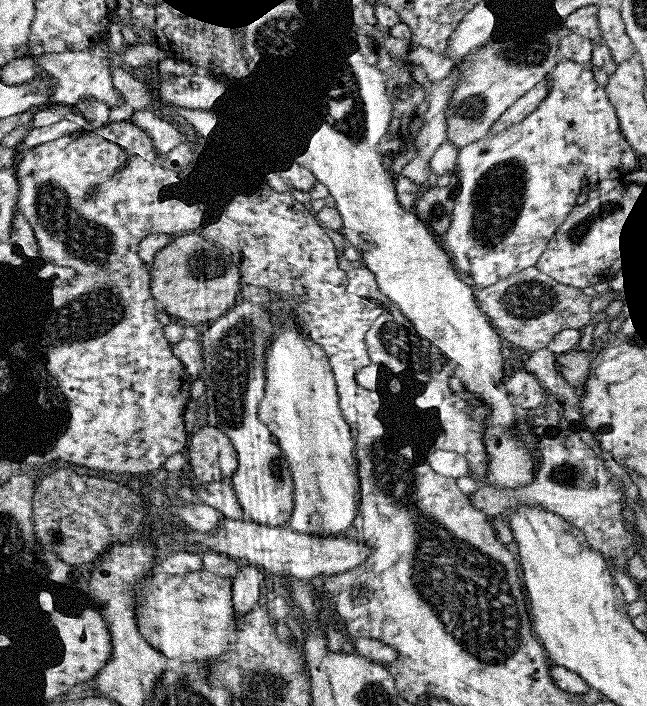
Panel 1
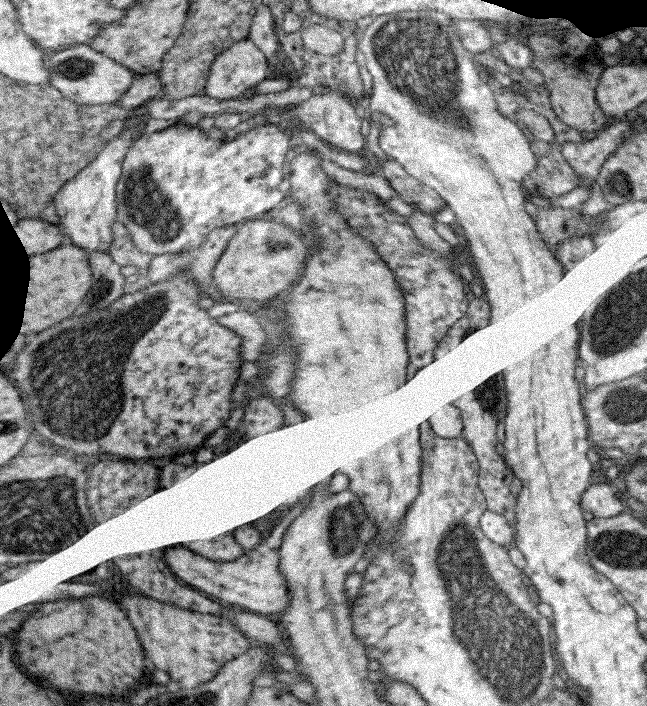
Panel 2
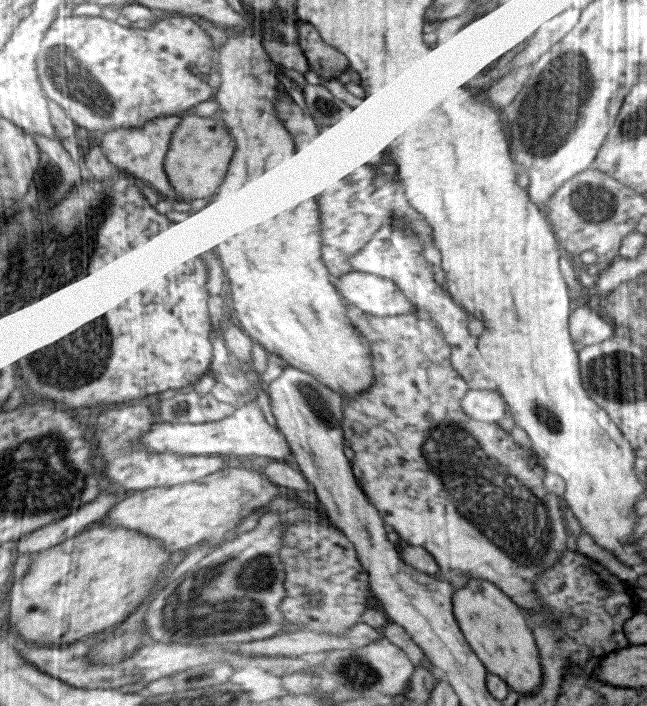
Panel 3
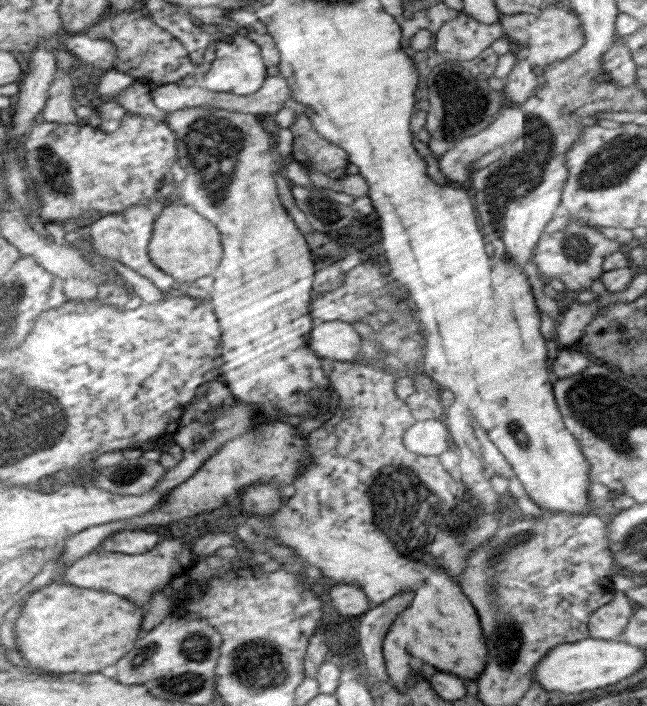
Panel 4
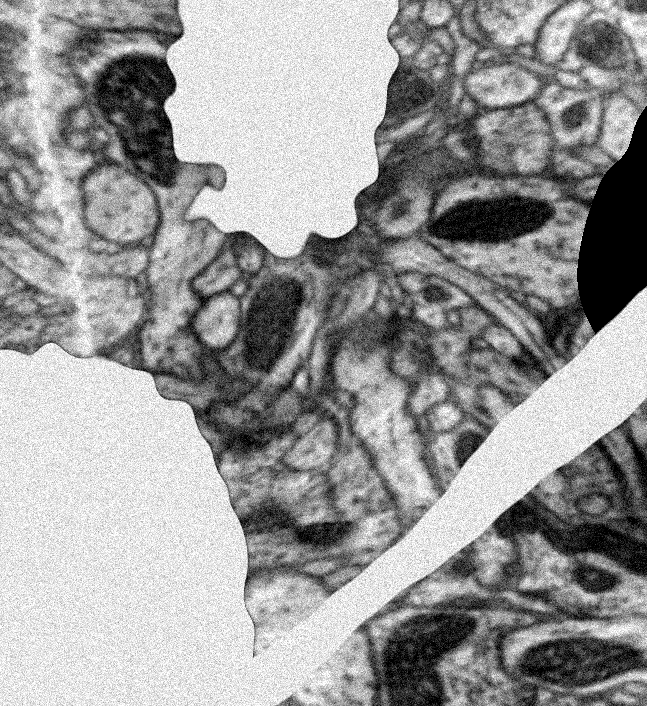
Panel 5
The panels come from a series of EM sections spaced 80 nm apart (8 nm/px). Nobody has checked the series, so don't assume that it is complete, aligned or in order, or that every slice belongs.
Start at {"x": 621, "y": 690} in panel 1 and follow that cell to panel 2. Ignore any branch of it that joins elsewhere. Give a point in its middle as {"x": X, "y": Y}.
{"x": 453, "y": 139}

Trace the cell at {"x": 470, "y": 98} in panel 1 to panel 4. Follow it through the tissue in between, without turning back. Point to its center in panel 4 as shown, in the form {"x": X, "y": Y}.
{"x": 557, "y": 34}

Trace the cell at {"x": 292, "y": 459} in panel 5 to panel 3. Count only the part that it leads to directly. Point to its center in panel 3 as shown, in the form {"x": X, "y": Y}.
{"x": 488, "y": 407}

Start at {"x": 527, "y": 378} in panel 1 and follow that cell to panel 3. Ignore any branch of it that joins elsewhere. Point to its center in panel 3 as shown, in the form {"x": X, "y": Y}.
{"x": 585, "y": 327}

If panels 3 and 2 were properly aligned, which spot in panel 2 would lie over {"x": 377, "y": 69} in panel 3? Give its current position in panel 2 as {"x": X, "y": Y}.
{"x": 479, "y": 221}

